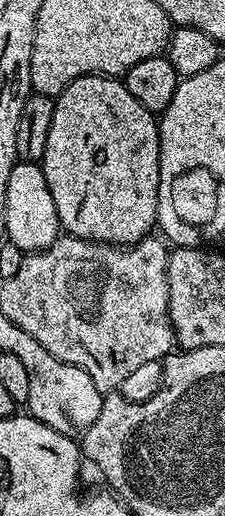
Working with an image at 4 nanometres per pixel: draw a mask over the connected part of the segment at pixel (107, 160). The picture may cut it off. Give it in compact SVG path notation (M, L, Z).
M84 76L75 82L71 82L56 97L53 106L53 117L51 118L51 130L47 134L47 150L43 167L47 186L51 190L51 198L55 198L55 210L61 223L62 229L68 235L78 236L84 240L94 240L100 244L119 244L128 246L137 244L154 231L157 223L157 191L159 190L159 154L161 153L161 129L159 120L154 113L149 112L125 88L120 79L108 76Z

